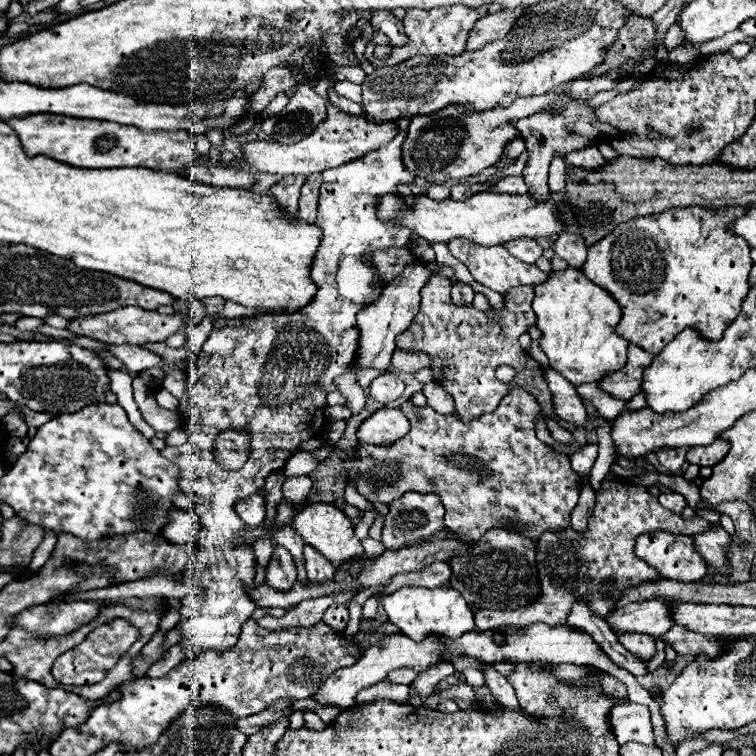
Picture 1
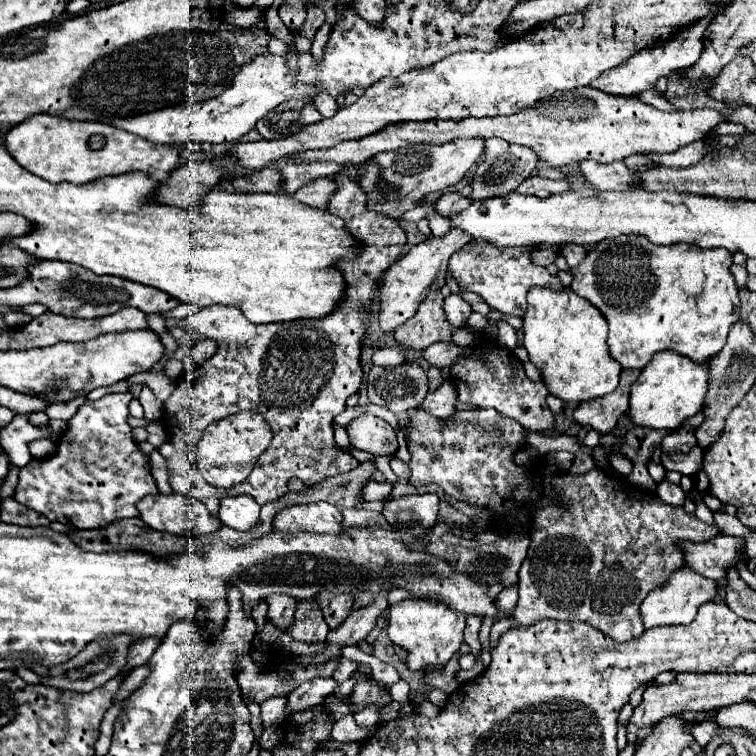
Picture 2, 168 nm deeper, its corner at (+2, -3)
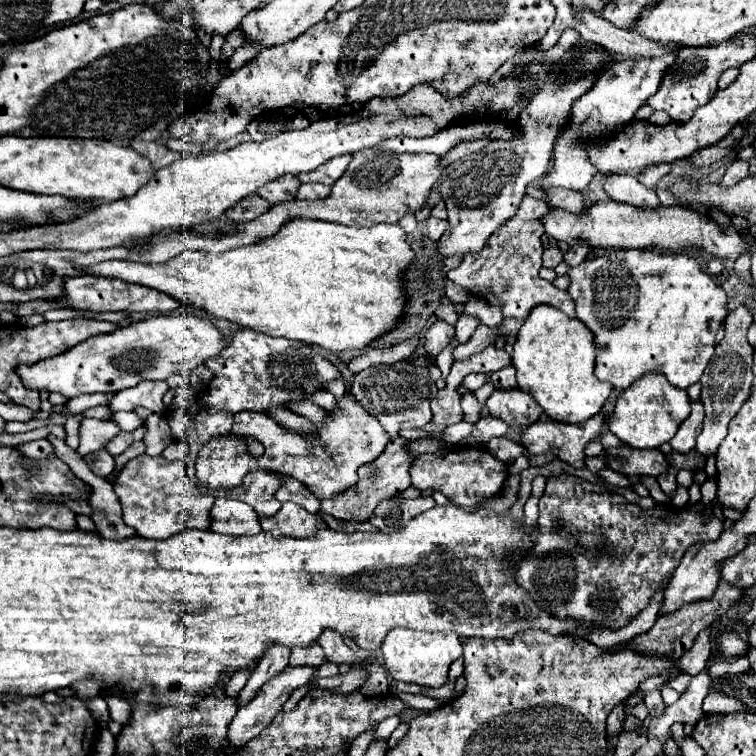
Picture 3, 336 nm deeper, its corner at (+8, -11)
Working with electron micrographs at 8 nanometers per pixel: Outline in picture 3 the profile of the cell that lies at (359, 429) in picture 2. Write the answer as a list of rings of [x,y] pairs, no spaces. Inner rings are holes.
[[[349,396],[339,400],[339,410],[333,412],[333,420],[329,424],[325,424],[325,426],[316,427],[312,435],[284,427],[273,420],[273,418],[269,418],[265,414],[257,414],[257,412],[239,412],[235,416],[235,428],[237,428],[237,432],[241,436],[253,436],[255,440],[259,440],[265,446],[263,456],[259,456],[259,468],[297,478],[319,500],[333,498],[335,494],[339,494],[345,488],[353,486],[357,482],[357,468],[367,464],[369,460],[375,460],[385,450],[385,444],[389,442],[389,434],[383,430],[383,426],[377,422],[377,418],[373,418],[361,404],[357,404]]]

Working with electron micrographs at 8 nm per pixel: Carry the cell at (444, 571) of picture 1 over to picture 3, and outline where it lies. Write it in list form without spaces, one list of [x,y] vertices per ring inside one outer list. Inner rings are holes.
[[[287,666],[285,672],[281,672],[281,676],[273,676],[273,680],[269,680],[269,684],[265,684],[265,688],[261,688],[261,692],[257,692],[257,696],[253,696],[253,700],[249,700],[249,704],[241,704],[241,708],[237,710],[237,716],[229,724],[229,736],[227,736],[229,742],[233,746],[241,748],[245,742],[255,738],[273,720],[273,716],[287,702],[291,692],[309,684],[311,678],[315,676],[315,672],[317,672],[317,668],[309,668],[309,666]]]

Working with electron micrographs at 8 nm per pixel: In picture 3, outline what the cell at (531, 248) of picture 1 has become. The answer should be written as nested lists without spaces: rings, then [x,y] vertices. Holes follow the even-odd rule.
[[[547,246],[543,252],[543,266],[545,268],[555,268],[563,260],[563,252],[557,246]]]

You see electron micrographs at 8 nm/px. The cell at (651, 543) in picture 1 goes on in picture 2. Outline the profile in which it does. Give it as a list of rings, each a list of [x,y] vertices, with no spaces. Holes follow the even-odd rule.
[[[719,534],[717,538],[703,542],[703,544],[691,544],[683,542],[685,550],[685,564],[693,568],[697,574],[713,580],[725,578],[729,568],[735,568],[741,558],[745,558],[745,540]]]

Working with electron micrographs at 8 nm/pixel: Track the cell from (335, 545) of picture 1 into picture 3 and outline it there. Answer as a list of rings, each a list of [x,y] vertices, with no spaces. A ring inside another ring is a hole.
[[[285,502],[273,516],[261,516],[259,522],[265,532],[291,538],[313,538],[317,530],[325,528],[325,520],[319,514],[311,514],[293,502]]]

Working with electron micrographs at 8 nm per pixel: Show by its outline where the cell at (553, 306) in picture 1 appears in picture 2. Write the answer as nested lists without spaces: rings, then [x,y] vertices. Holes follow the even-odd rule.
[[[531,288],[527,294],[527,314],[523,316],[523,344],[529,360],[539,368],[547,390],[563,402],[587,402],[613,392],[619,386],[621,368],[607,352],[607,320],[581,296],[569,288],[555,292]]]

